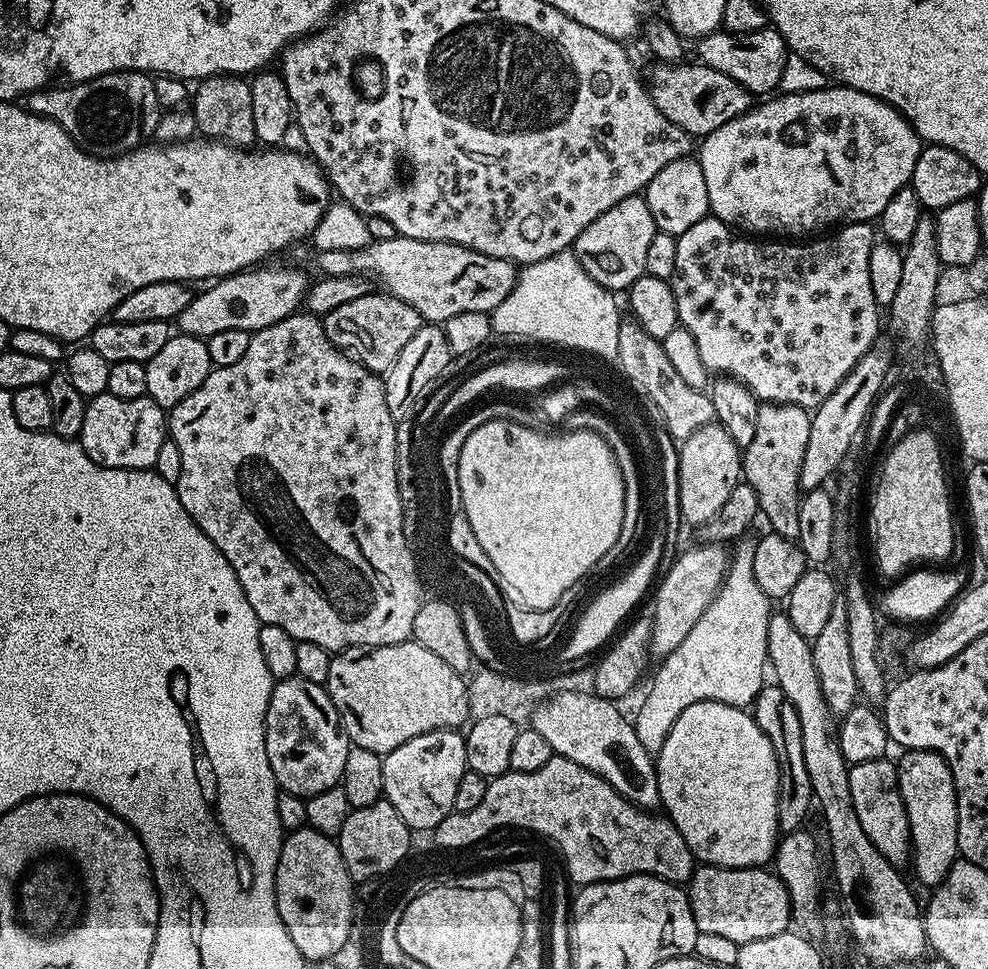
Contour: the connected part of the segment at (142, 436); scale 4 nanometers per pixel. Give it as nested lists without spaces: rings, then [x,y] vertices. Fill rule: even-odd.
[[[103,392],[88,400],[78,443],[103,468],[152,468],[164,439],[166,412],[150,397],[114,398],[114,394]]]

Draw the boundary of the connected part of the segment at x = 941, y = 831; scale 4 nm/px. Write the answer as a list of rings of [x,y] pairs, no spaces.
[[[908,750],[903,755],[896,764],[896,777],[912,835],[911,868],[917,882],[932,890],[946,878],[960,851],[956,787],[950,766],[937,752]]]

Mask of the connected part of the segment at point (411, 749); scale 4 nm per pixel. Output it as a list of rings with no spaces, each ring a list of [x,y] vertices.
[[[443,728],[410,738],[402,746],[383,757],[383,799],[389,800],[398,814],[408,823],[409,829],[428,828],[435,830],[442,818],[454,810],[454,793],[462,774],[468,767],[464,736],[459,731]]]

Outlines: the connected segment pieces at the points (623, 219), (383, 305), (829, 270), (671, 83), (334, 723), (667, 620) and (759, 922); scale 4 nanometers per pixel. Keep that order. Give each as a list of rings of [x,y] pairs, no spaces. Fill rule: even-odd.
[[[643,195],[631,196],[618,202],[618,206],[610,206],[606,214],[598,214],[598,218],[578,234],[574,251],[590,278],[613,294],[620,294],[631,288],[638,277],[645,275],[650,238],[654,238],[657,230],[654,214],[650,214],[650,206],[646,206]]]
[[[369,294],[362,298],[354,298],[354,302],[346,302],[346,306],[338,306],[338,310],[330,310],[323,317],[326,338],[339,352],[344,352],[377,374],[387,373],[394,366],[398,354],[402,354],[402,346],[414,338],[421,326],[420,315],[414,306],[402,302],[396,296],[387,294]]]
[[[715,214],[703,216],[690,230],[676,237],[678,242],[678,258],[674,261],[675,274],[670,281],[674,290],[674,302],[678,306],[679,327],[690,330],[694,334],[694,343],[698,346],[698,354],[702,354],[702,362],[706,362],[709,373],[721,377],[731,377],[742,383],[760,402],[770,404],[793,404],[799,408],[815,410],[850,374],[850,370],[862,357],[872,349],[880,332],[880,313],[875,300],[874,291],[870,286],[870,254],[874,245],[871,223],[845,224],[837,227],[831,234],[809,239],[807,242],[794,242],[790,248],[780,248],[780,244],[762,244],[756,238],[749,238],[739,231],[723,224]]]
[[[703,62],[688,63],[657,63],[657,68],[652,72],[652,84],[650,80],[650,91],[658,110],[662,110],[662,114],[666,114],[670,122],[686,130],[689,136],[706,137],[727,120],[742,116],[753,107],[753,93],[747,92],[741,84],[734,82],[734,78],[708,67]]]
[[[298,675],[273,683],[264,719],[264,729],[266,730],[266,758],[270,758],[270,770],[274,770],[276,783],[283,791],[307,798],[314,794],[322,794],[322,790],[335,788],[343,781],[350,741],[344,734],[340,715],[336,712],[331,698],[328,697],[325,685],[306,682]]]
[[[703,542],[697,548],[688,548],[668,568],[668,573],[659,577],[655,585],[656,605],[650,609],[652,618],[651,655],[657,658],[668,656],[686,639],[686,634],[694,630],[698,618],[706,614],[710,602],[718,594],[724,575],[728,572],[730,552],[723,543]]]
[[[700,866],[693,872],[691,880],[686,885],[686,891],[697,932],[719,934],[730,938],[730,942],[738,945],[754,942],[758,938],[774,938],[774,934],[787,932],[791,925],[788,923],[794,919],[790,894],[786,886],[776,877],[775,871],[764,866],[758,868]]]

